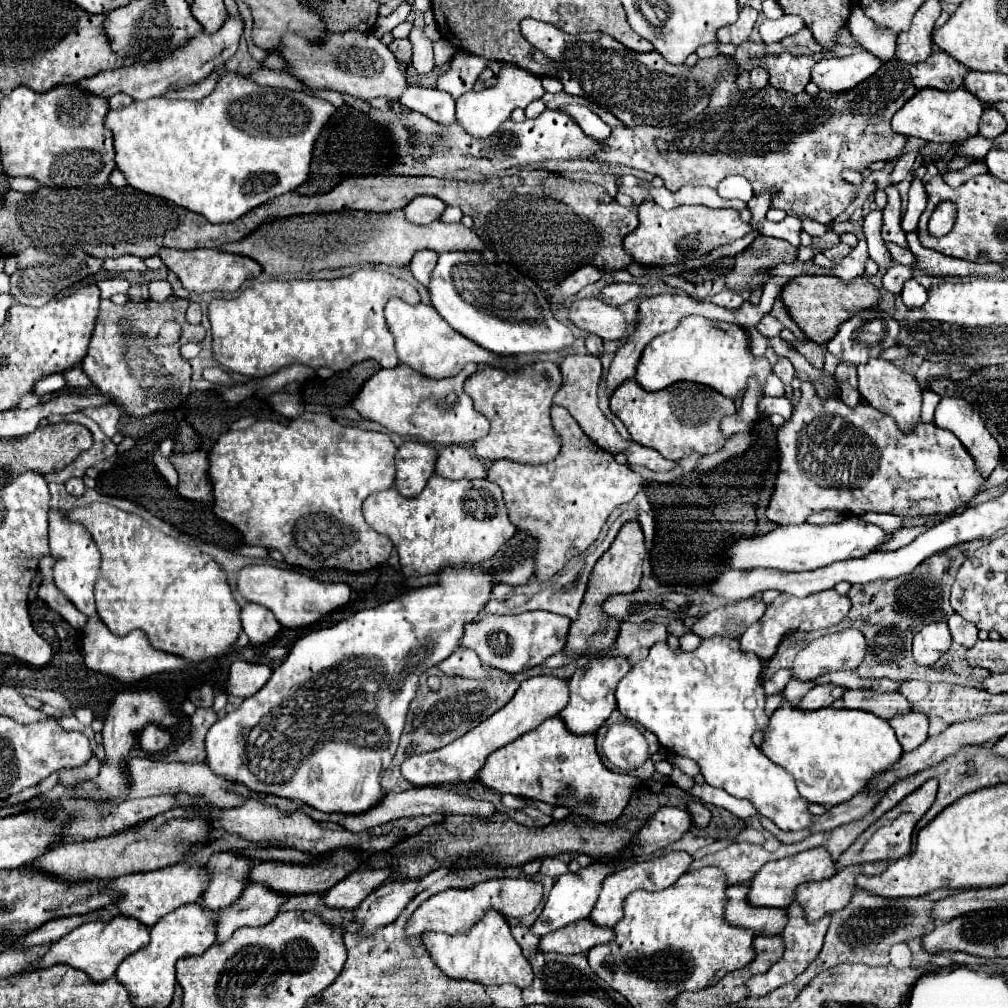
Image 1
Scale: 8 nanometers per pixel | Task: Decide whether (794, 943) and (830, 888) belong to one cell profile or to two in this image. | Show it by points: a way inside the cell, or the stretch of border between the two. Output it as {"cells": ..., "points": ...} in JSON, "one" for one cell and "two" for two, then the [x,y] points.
{"cells":"two","points":[[792,904],[797,904],[804,911],[804,918],[805,921],[807,921],[807,923],[815,923],[815,921],[819,921],[821,917],[830,916]]}

